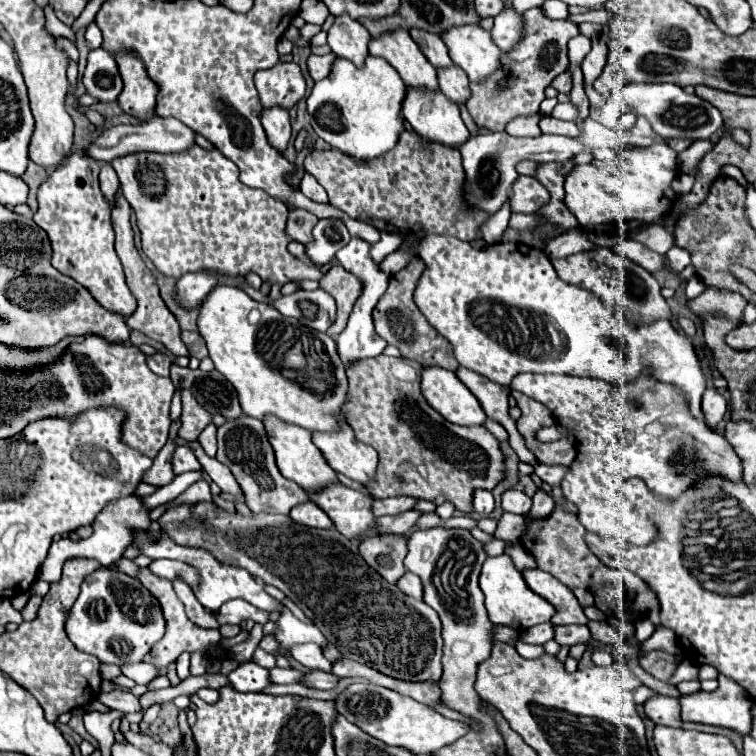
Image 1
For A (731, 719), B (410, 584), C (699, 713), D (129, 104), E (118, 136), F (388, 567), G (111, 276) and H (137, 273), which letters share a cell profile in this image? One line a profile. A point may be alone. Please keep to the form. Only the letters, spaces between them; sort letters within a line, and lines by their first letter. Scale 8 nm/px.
A C
B
D
E
F
G
H

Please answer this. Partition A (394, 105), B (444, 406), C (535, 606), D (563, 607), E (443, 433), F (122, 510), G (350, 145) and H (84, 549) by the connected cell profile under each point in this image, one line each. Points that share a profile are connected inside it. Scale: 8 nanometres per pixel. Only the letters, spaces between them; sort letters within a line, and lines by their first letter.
A G
B
C
D
E
F H

